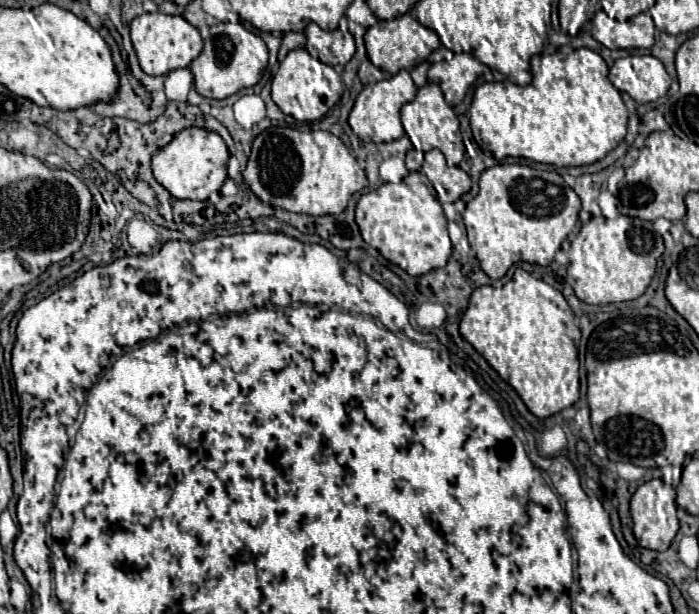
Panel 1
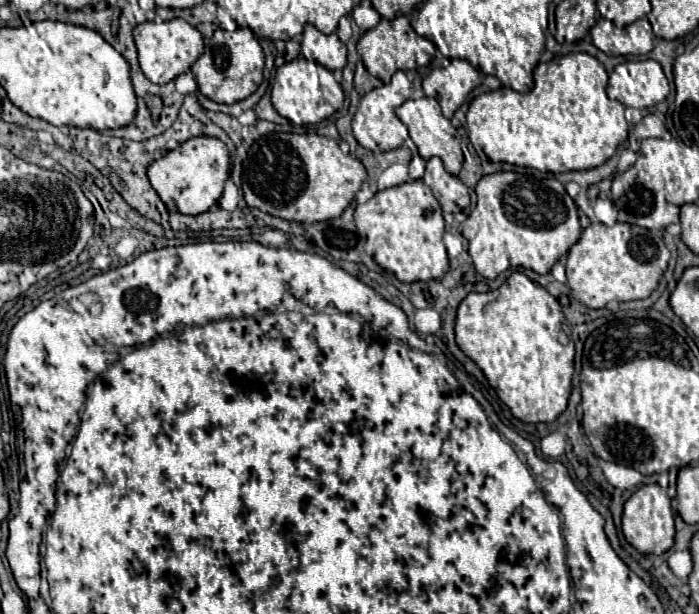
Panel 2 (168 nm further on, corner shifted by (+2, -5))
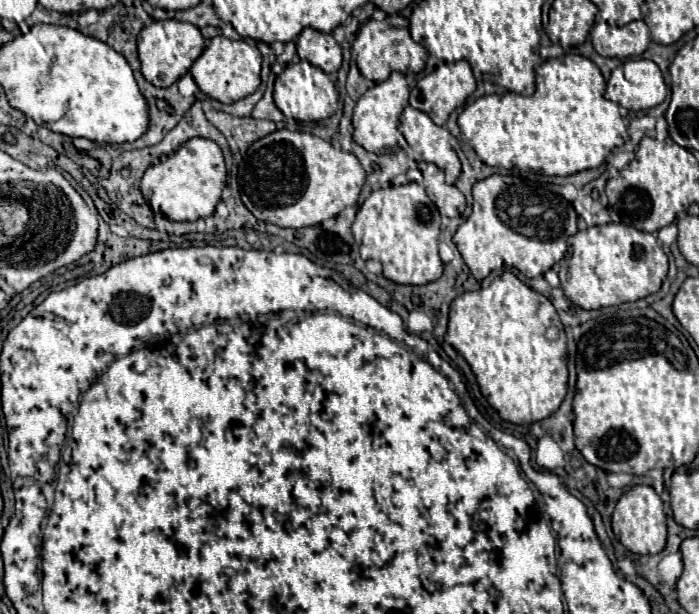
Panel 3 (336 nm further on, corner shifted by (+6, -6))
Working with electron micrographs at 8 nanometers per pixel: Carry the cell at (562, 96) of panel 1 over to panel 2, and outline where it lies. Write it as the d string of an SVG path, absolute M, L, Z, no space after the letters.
M570 53L570 55L556 55L552 61L548 63L538 63L536 71L534 71L534 89L530 93L518 93L518 91L512 91L508 87L502 87L498 91L488 91L484 95L478 95L472 103L470 103L470 109L466 113L466 121L468 121L468 137L470 142L477 151L479 150L482 156L487 156L491 162L494 163L510 163L510 165L520 165L520 167L532 167L532 169L538 169L538 171L548 171L548 173L566 173L566 171L580 171L580 169L594 169L598 165L602 165L604 161L608 161L614 153L616 153L616 147L626 141L626 135L628 135L628 123L624 119L624 105L616 99L610 99L606 95L606 85L608 85L608 75L606 75L606 69L604 65L588 55L588 53Z

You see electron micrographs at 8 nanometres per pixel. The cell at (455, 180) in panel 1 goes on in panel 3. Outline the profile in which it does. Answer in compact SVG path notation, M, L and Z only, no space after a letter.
M428 164L422 174L424 174L424 188L430 200L438 206L441 216L452 218L466 210L464 194L456 186L444 182L444 172L436 164Z

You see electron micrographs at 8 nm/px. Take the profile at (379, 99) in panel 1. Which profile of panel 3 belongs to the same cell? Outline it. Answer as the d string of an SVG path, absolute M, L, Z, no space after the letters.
M392 72L388 80L368 88L364 96L356 102L354 106L354 140L368 152L372 154L386 154L386 152L396 152L406 146L406 140L398 132L398 118L402 108L408 105L408 83L406 77L401 72Z

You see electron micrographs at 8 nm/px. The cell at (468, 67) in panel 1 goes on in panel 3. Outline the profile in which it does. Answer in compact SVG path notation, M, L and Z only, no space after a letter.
M466 60L460 62L452 62L452 64L440 64L436 66L434 72L430 72L428 76L424 76L422 80L418 80L416 88L410 92L410 106L428 112L428 116L436 122L436 124L446 124L448 116L452 110L456 110L458 106L462 106L466 102L466 98L476 90L476 80L472 76L470 64Z

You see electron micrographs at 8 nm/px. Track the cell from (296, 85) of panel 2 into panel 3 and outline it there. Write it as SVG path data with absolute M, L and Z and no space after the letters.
M298 62L288 64L282 74L276 76L274 102L286 118L294 118L300 122L320 122L334 116L334 112L338 110L338 92L326 72L308 62Z

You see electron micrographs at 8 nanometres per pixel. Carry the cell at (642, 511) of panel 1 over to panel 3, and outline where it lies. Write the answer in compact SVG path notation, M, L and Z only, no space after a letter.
M634 486L622 494L612 514L614 536L634 554L658 554L666 546L666 516L662 500L652 486Z

